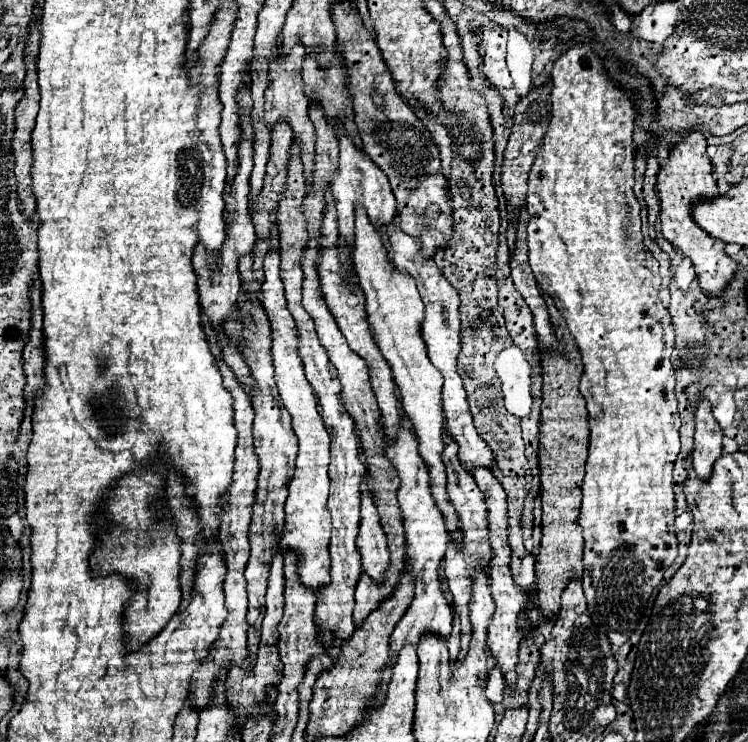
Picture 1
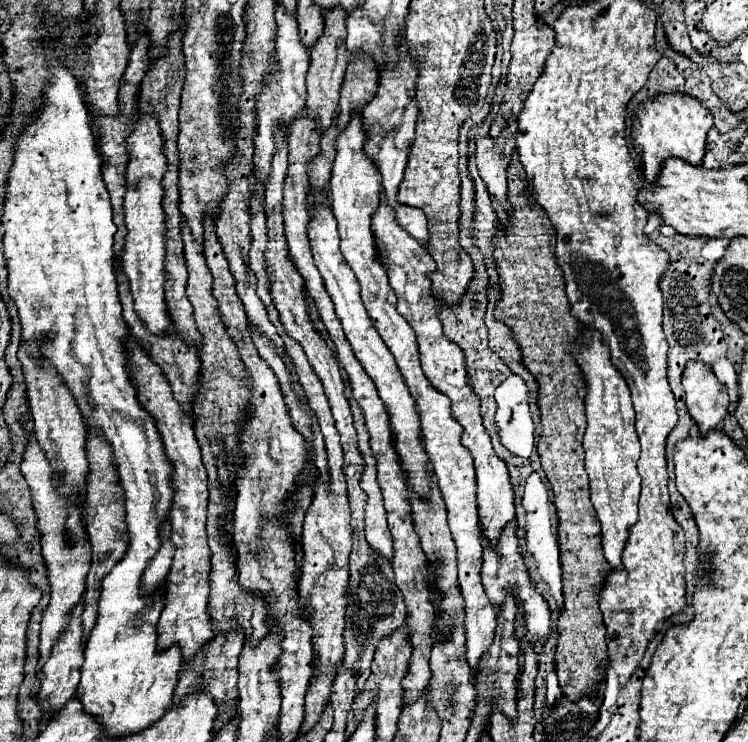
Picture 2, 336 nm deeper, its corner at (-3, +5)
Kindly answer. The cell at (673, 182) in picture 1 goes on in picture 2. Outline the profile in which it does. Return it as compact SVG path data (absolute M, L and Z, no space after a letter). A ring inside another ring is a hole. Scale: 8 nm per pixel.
M671 92L657 94L655 98L643 102L633 116L633 134L635 134L633 140L635 146L641 150L643 174L647 182L655 182L663 160L671 156L701 166L701 158L705 154L705 140L711 126L713 126L711 112L693 96Z

